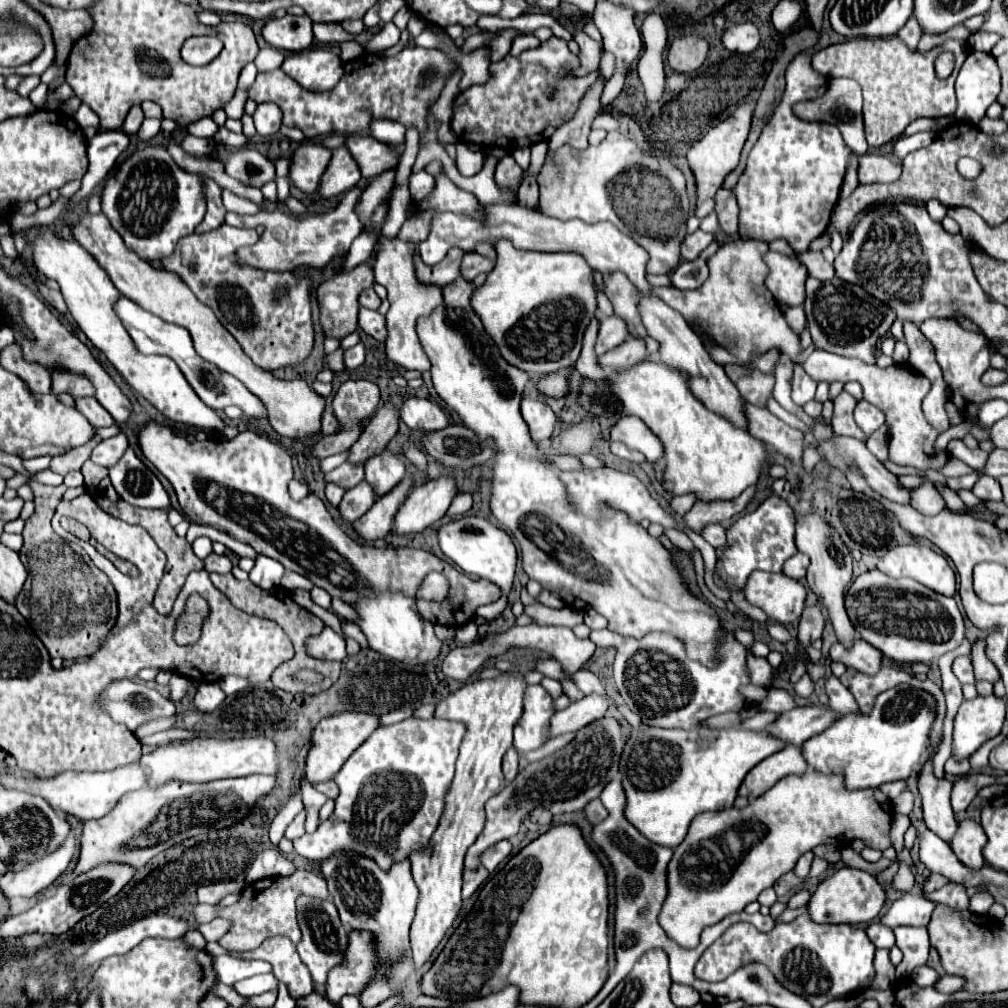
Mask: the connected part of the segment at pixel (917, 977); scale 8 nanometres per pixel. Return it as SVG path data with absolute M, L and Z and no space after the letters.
M921 966L921 968L917 968L917 970L911 974L911 978L913 978L919 986L935 986L937 980L939 980L939 974L937 974L933 968L929 968L929 966Z

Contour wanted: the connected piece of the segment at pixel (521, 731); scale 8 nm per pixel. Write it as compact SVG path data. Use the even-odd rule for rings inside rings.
M527 686L525 690L525 710L521 722L515 726L513 746L519 754L527 754L531 750L541 748L549 738L549 720L555 714L553 698L545 692L543 686Z

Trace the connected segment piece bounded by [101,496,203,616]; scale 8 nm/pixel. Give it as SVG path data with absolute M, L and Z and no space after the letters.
M101 496L101 506L103 506L105 512L109 512L109 514L115 516L115 518L121 518L121 520L125 520L125 522L129 522L129 524L139 524L139 526L143 526L143 528L149 532L149 536L157 542L157 546L165 552L165 556L167 556L165 576L163 576L161 584L159 584L159 588L157 588L153 606L155 606L155 610L157 610L161 616L169 616L169 614L171 614L171 608L173 608L173 602L175 602L181 586L185 584L187 574L193 572L193 570L201 570L201 568L203 568L203 562L193 554L191 544L189 544L185 538L179 538L179 536L175 534L175 530L169 526L169 522L167 522L167 512L169 512L169 508L143 510L143 508L137 508L137 506L129 506L129 504L125 504L123 500L117 500L117 504L111 504L111 500L107 500L105 496Z

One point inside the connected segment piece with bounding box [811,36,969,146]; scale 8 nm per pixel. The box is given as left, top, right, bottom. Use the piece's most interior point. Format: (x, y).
(899, 85)

